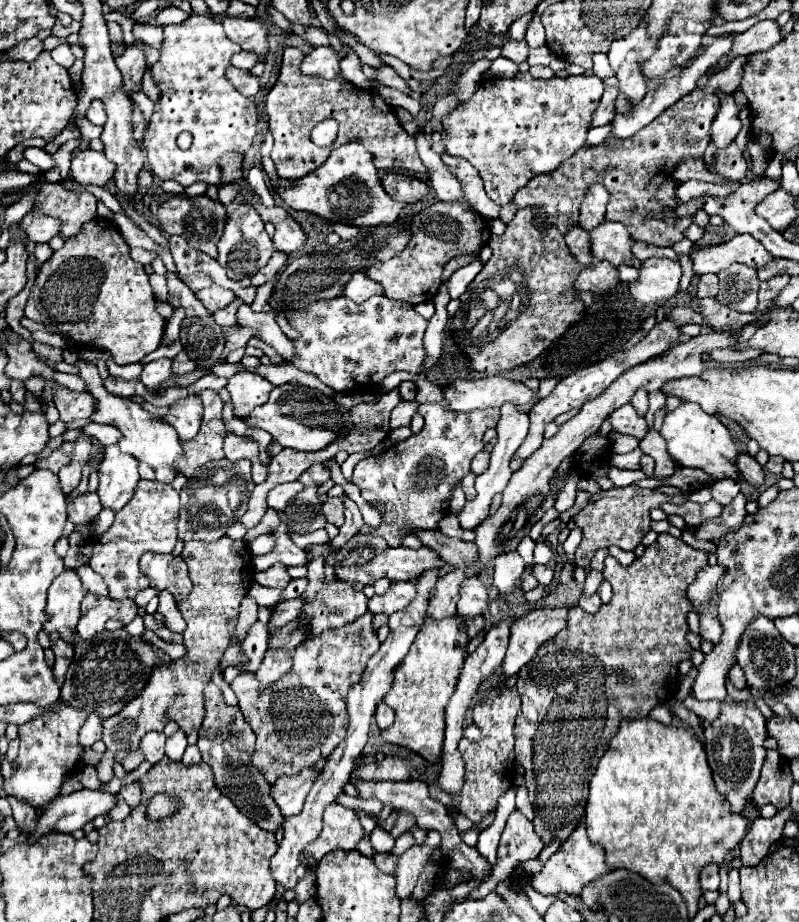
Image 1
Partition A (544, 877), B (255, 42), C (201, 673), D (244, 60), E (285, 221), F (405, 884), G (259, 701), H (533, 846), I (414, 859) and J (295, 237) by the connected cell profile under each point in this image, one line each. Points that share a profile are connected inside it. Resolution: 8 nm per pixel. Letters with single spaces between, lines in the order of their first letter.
A
B
C
D
E J
F I
G
H

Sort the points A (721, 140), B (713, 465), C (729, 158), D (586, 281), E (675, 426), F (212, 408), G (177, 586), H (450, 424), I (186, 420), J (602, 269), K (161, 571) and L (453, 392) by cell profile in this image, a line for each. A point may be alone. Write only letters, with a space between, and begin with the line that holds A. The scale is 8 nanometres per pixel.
A
B E
C
D J
F
G K
H
I
L

